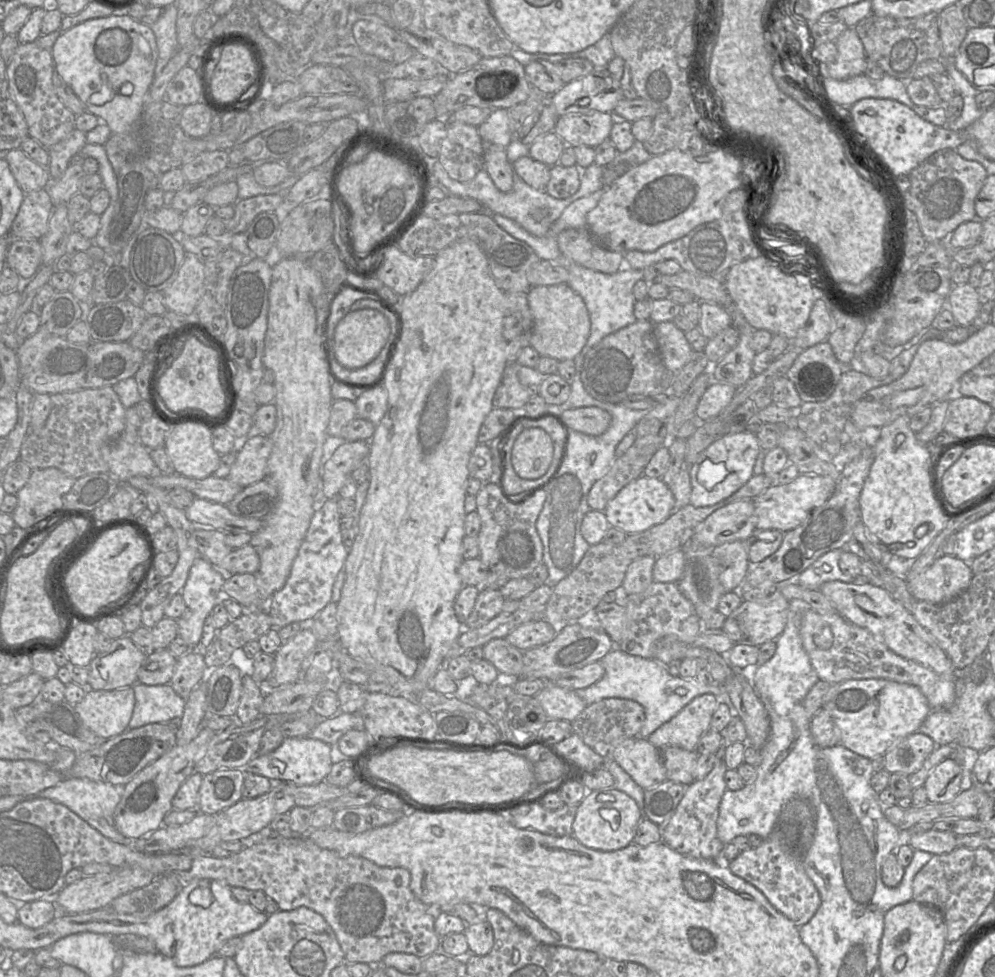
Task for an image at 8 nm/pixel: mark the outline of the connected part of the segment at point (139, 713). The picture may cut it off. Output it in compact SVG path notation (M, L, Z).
M137 682L133 689L135 708L127 730L182 718L186 699L179 696L170 684L145 685Z

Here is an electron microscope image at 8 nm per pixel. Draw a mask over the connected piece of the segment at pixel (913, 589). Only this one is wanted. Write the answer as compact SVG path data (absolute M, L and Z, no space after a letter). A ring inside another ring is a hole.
M943 554L924 572L907 580L908 590L917 600L943 604L964 592L973 577L970 562Z

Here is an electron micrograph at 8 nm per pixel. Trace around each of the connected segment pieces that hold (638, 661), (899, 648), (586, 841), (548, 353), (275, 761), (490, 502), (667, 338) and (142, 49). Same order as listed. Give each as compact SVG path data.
M612 649L601 660L604 676L591 686L574 690L575 693L590 705L606 698L630 699L639 703L645 711L645 721L640 729L639 738L648 738L661 725L676 716L695 697L711 693L714 696L726 690L724 685L707 685L694 678L673 677L667 667L655 659L627 654L620 649Z
M829 581L822 584L819 590L846 620L867 629L897 655L920 663L946 679L955 680L957 677L959 671L934 636L884 588L871 583L854 584Z
M616 788L587 791L577 805L572 824L572 836L582 845L599 851L615 851L634 842L636 829L643 819L643 813L636 802Z
M567 284L531 287L527 295L532 315L532 328L526 333L527 343L540 356L558 361L574 360L590 335L590 318L586 305L579 294Z
M292 737L285 738L274 751L265 755L256 755L241 769L245 774L262 775L273 782L287 782L305 786L324 781L331 768L331 745L311 737Z
M484 482L476 495L476 511L481 519L477 535L479 559L491 571L504 573L509 579L528 577L543 562L543 544L536 529L538 516L546 499L541 489L523 503L512 504L493 482Z
M672 321L654 324L654 336L663 364L670 372L678 372L690 361L692 348L685 333Z
M128 14L86 20L62 32L52 47L56 72L86 106L106 123L113 134L129 135L122 150L140 154L138 120L154 80L158 47L150 26Z

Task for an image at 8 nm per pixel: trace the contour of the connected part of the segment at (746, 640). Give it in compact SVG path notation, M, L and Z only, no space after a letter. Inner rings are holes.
M780 592L780 596L771 602L743 600L725 620L722 629L736 644L748 644L760 647L765 642L776 640L786 626L791 602Z

